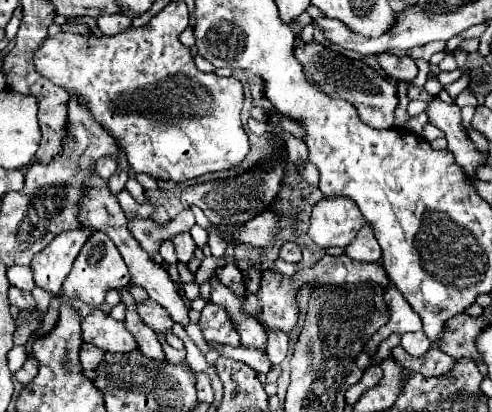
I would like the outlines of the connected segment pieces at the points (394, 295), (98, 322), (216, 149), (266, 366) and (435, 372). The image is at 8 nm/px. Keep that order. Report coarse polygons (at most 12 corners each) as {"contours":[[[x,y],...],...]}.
{"contours":[[[396,287],[384,291],[390,319],[366,343],[374,355],[392,333],[420,331],[422,319]],[[94,309],[82,321],[82,341],[128,353],[136,341],[124,321]],[[184,1],[112,37],[58,33],[134,173],[176,183],[250,151],[242,85],[196,69]],[[208,343],[222,357],[246,363],[256,373],[272,369],[260,349]],[[402,347],[392,357],[402,367],[440,377],[456,363],[438,347],[428,349],[422,357],[410,357]]]}

